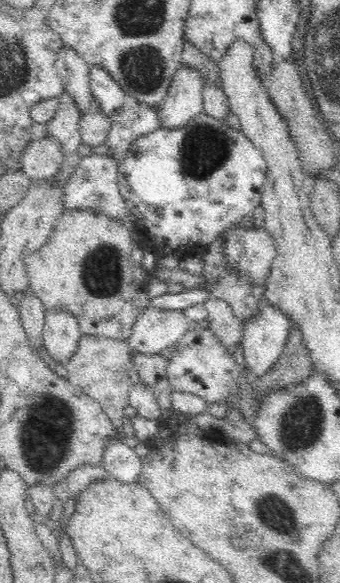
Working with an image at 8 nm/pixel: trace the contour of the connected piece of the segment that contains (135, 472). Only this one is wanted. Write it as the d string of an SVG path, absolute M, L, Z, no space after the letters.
M115 434L105 445L102 466L121 483L140 482L142 455Z

